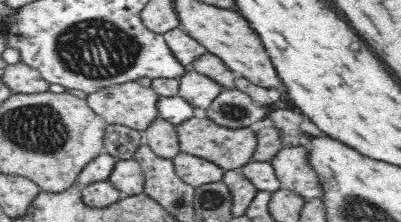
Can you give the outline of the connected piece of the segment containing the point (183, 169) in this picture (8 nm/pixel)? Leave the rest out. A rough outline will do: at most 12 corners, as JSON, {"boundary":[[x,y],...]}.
{"boundary":[[183,151],[172,161],[179,178],[195,188],[221,181],[214,162]]}

